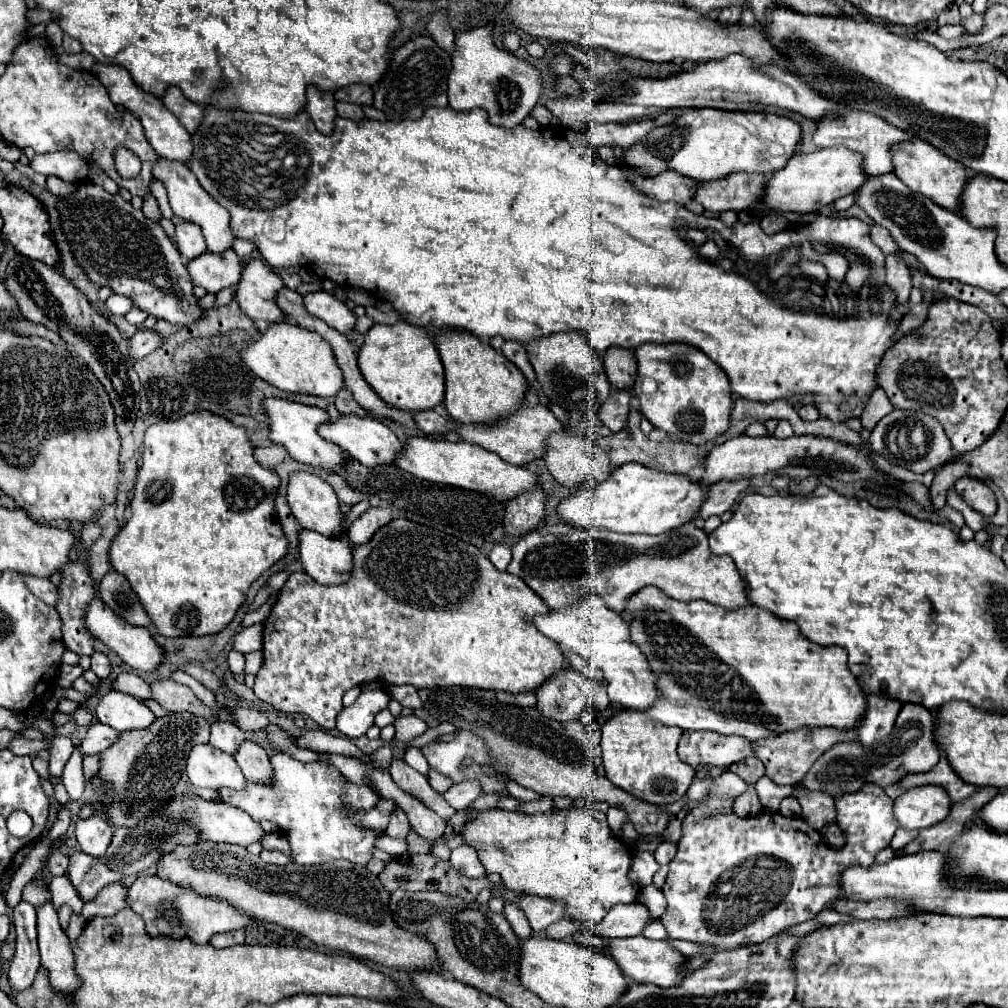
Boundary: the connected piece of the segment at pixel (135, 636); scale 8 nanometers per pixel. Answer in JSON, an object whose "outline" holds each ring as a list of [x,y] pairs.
{"outline":[[[98,596],[94,598],[94,602],[90,602],[90,606],[86,606],[86,614],[82,616],[82,620],[84,620],[86,630],[90,630],[90,634],[96,640],[104,642],[110,650],[114,650],[136,672],[152,672],[160,664],[160,660],[162,660],[162,648],[154,642],[154,638],[150,636],[150,632],[146,628],[130,626],[118,614],[110,612],[110,608]]]}

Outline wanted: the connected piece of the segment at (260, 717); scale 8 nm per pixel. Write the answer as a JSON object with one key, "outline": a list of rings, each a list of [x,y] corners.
{"outline":[[[230,708],[230,710],[236,716],[236,724],[248,732],[260,732],[268,724],[268,718],[258,710],[250,708]]]}

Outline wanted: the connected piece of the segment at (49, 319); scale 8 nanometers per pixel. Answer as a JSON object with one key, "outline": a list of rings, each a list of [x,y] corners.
{"outline":[[[16,254],[8,262],[4,286],[22,308],[24,318],[48,326],[50,330],[58,332],[64,338],[64,342],[70,342],[70,346],[76,346],[76,352],[80,352],[80,358],[84,358],[92,366],[92,372],[98,376],[98,380],[102,382],[102,386],[110,396],[110,402],[116,414],[116,430],[120,438],[130,434],[138,414],[140,382],[128,356],[128,342],[124,342],[116,326],[112,326],[108,318],[98,314],[98,310],[92,304],[88,304],[86,296],[78,288],[74,288],[72,282],[64,278],[60,270],[44,262],[30,260],[26,256]]]}

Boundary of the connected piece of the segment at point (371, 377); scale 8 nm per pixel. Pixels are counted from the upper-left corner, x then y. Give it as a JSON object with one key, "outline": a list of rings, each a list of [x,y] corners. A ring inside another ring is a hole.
{"outline":[[[396,322],[392,326],[388,324],[374,324],[366,336],[364,336],[364,344],[358,350],[358,368],[364,376],[364,380],[370,384],[370,388],[388,404],[400,410],[408,410],[408,412],[420,412],[420,410],[428,410],[434,408],[438,402],[442,402],[444,398],[444,370],[442,370],[442,362],[440,362],[440,354],[434,346],[434,342],[430,340],[428,332],[420,326],[408,324],[408,322]]]}

